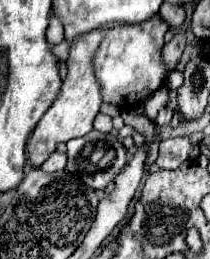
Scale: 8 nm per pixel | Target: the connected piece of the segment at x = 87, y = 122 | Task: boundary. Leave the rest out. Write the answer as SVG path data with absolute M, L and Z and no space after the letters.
M97 28L97 30L87 32L87 36L83 36L83 40L77 40L75 44L71 44L69 60L67 60L67 70L69 72L67 72L67 78L61 86L61 92L59 92L57 100L53 102L53 106L37 122L33 134L27 142L27 154L29 154L29 162L33 166L39 166L55 150L55 144L67 142L71 138L79 138L79 136L93 130L93 120L99 114L99 106L103 102L101 84L95 76L93 58L95 58L97 48L101 46L105 34L107 34L107 28Z

